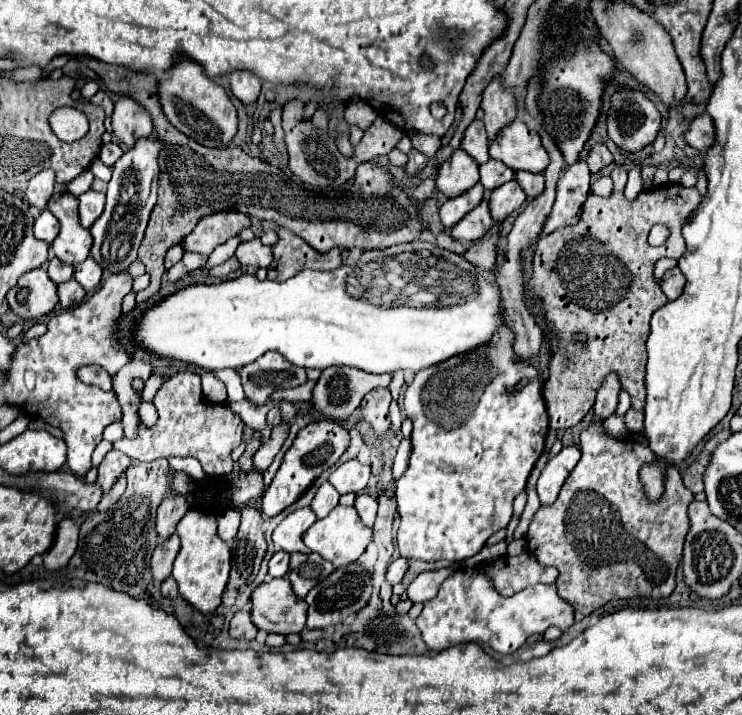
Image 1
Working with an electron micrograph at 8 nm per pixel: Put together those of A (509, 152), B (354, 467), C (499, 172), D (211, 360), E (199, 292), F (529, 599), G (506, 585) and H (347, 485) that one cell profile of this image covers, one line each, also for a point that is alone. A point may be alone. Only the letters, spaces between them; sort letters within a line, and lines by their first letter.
A
B H
C
D E
F
G

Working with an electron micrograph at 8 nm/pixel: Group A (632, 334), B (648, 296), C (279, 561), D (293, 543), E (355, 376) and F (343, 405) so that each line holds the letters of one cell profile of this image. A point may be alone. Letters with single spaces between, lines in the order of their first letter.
A B
C
D
E F

